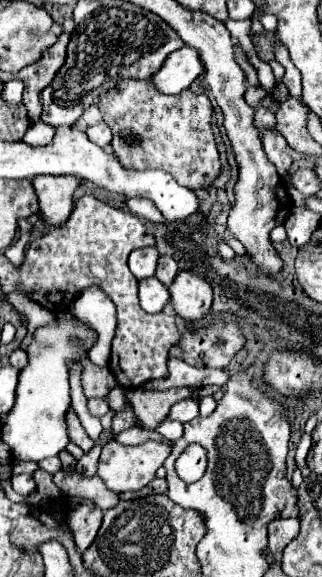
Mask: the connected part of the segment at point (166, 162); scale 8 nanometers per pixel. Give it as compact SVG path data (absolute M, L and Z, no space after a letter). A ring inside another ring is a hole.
M120 80L116 88L108 90L98 100L98 108L104 114L104 122L112 130L112 148L116 160L122 168L132 170L150 170L160 168L170 172L178 184L184 184L190 190L208 190L214 180L222 172L220 152L212 134L212 104L206 94L194 94L192 90L184 90L178 96L164 96L156 92L146 80Z

